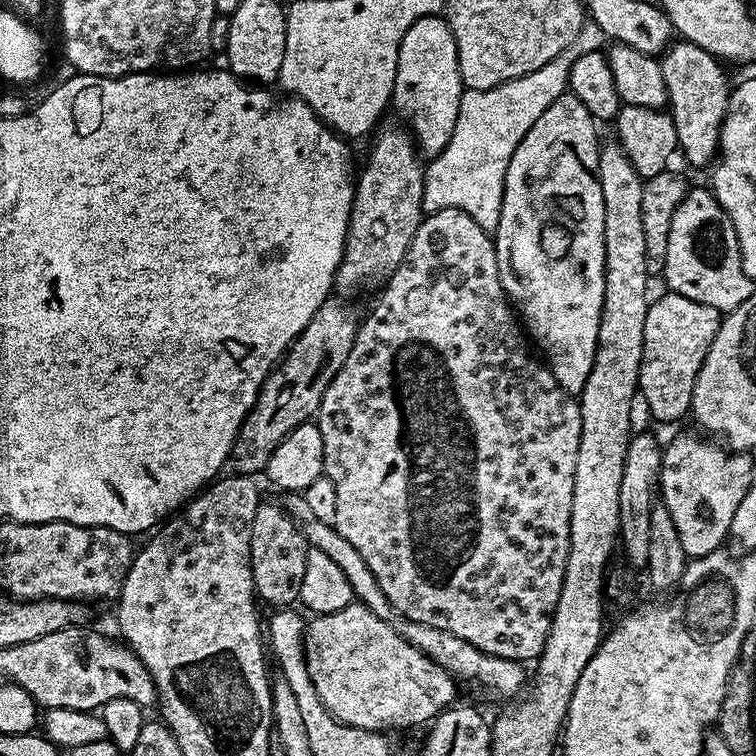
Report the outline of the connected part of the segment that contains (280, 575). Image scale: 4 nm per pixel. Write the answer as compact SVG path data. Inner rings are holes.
M262 502L254 514L250 558L256 595L261 601L273 604L273 609L287 609L300 599L302 578L306 574L306 558L310 555L308 543L302 538L298 526L289 518L279 503Z

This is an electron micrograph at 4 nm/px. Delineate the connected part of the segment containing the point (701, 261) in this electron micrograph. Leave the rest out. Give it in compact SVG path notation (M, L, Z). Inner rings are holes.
M689 187L686 198L674 210L674 222L670 222L670 247L666 250L666 262L662 280L668 283L667 287L673 292L686 298L694 298L694 302L702 302L706 306L714 306L722 314L733 312L754 291L754 282L742 270L742 258L738 246L738 234L734 230L734 222L722 210L716 201L715 194L707 187Z

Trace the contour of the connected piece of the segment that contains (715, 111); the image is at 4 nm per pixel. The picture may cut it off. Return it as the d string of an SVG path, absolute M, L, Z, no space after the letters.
M689 40L673 43L659 57L662 78L666 78L667 107L678 134L678 152L696 168L707 169L717 159L720 147L720 128L728 113L730 83L724 73L725 65L710 55L702 46L694 46Z

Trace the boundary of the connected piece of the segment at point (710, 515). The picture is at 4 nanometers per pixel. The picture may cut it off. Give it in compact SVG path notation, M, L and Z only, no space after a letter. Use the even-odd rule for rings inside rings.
M678 433L669 444L663 445L664 457L660 463L658 496L666 510L670 510L682 550L690 558L719 552L725 547L724 539L729 539L734 514L754 479L751 455L729 450L715 439L700 436Z

